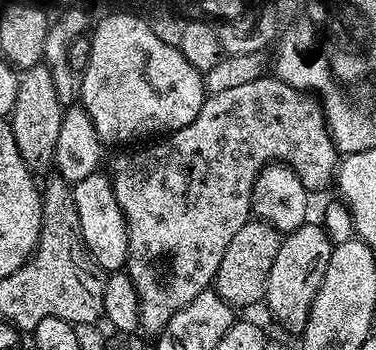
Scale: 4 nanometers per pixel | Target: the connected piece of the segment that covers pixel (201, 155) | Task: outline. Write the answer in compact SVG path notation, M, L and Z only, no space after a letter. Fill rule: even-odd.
M264 77L257 81L249 81L246 85L237 85L233 89L221 89L221 93L213 93L207 95L201 105L201 113L197 113L197 117L193 117L193 121L189 121L189 125L185 125L181 129L170 132L160 143L155 143L152 147L143 147L140 151L127 151L131 149L123 149L120 155L115 155L111 159L111 168L109 174L111 177L111 184L113 185L113 193L117 193L117 205L121 205L121 213L127 222L127 236L129 237L129 249L127 250L127 265L125 268L126 275L133 281L133 289L137 289L137 297L139 298L139 326L145 332L155 331L154 333L161 333L167 327L167 322L173 317L173 313L177 313L181 309L185 309L185 305L189 305L189 301L193 301L193 297L197 297L197 293L208 290L215 282L215 274L221 265L221 257L225 257L225 249L229 249L229 241L233 241L233 236L237 233L237 229L241 229L241 225L245 225L248 219L252 218L253 212L251 209L251 194L253 193L253 181L257 181L257 173L266 163L285 163L293 169L293 173L297 173L297 177L301 177L301 185L305 185L308 193L315 193L315 191L323 191L327 186L334 184L337 179L337 168L341 162L341 156L335 143L331 140L331 130L327 128L327 119L323 116L323 105L319 102L314 94L298 91L293 89L293 85L285 85L285 81L276 79L274 77Z

